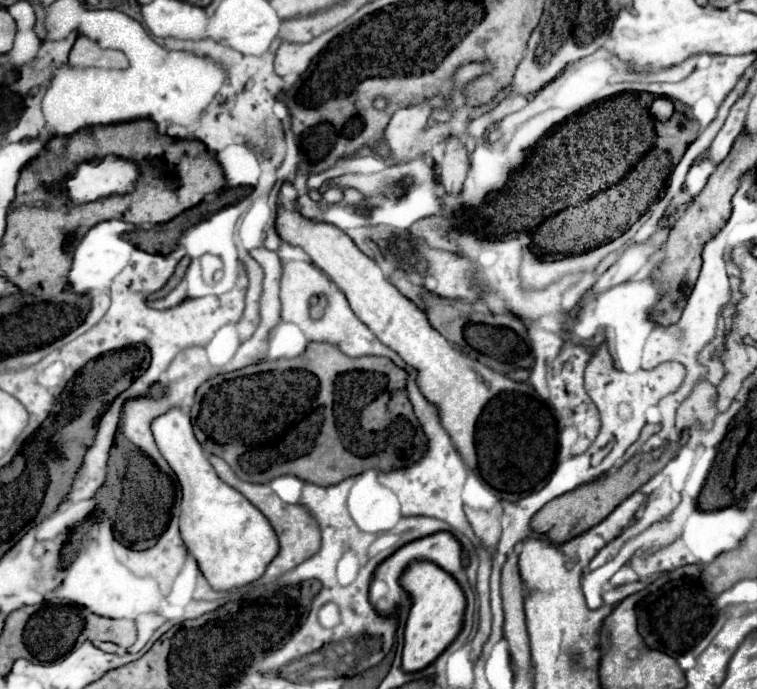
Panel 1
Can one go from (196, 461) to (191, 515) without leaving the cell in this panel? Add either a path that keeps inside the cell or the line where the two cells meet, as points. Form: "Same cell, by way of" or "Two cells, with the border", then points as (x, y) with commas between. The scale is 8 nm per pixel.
Same cell, by way of (201, 489)

